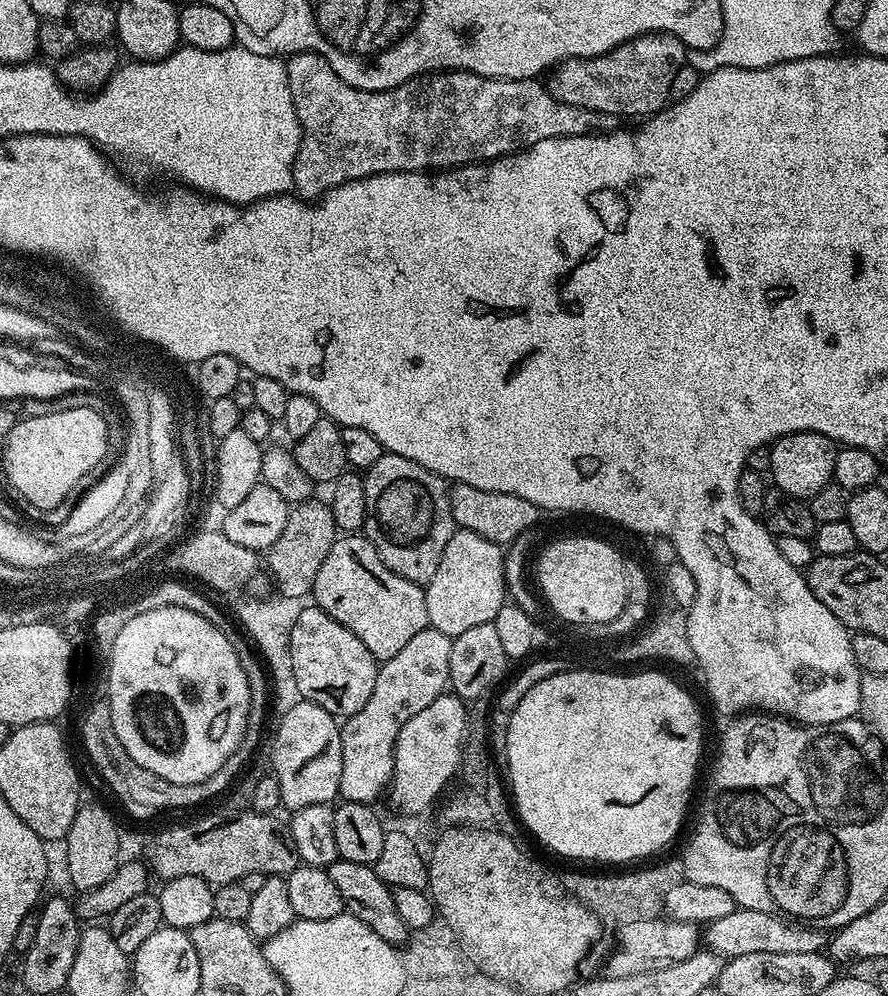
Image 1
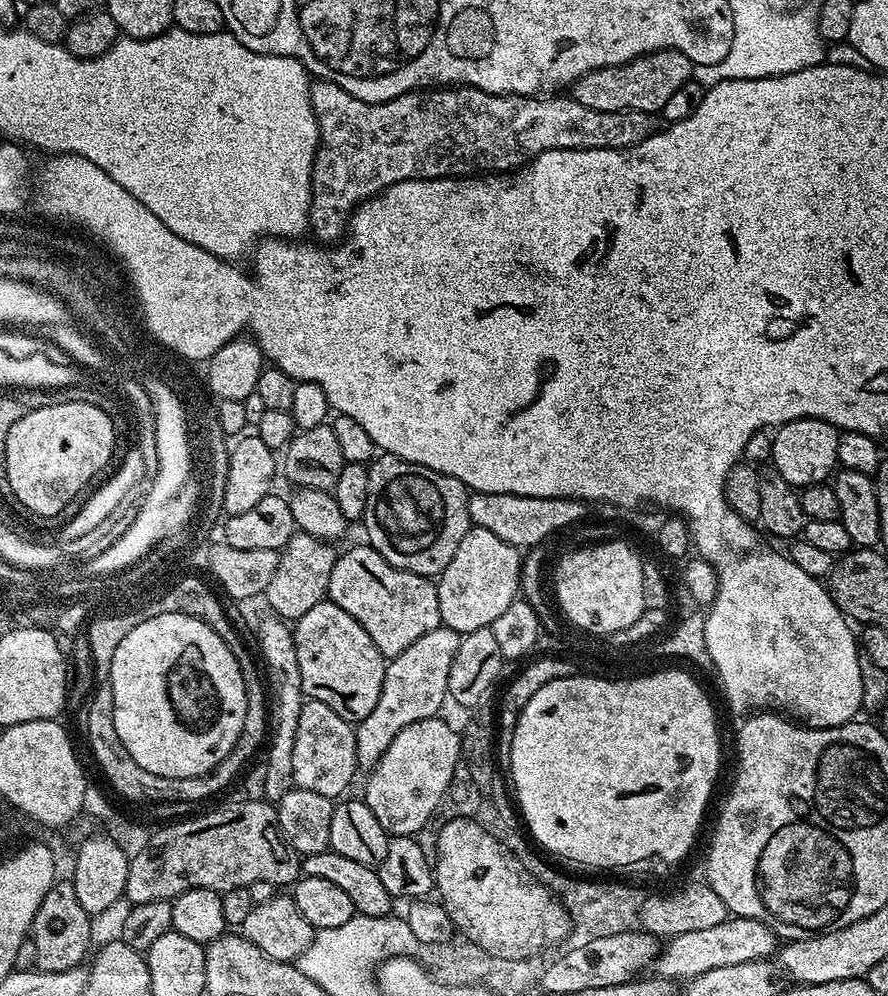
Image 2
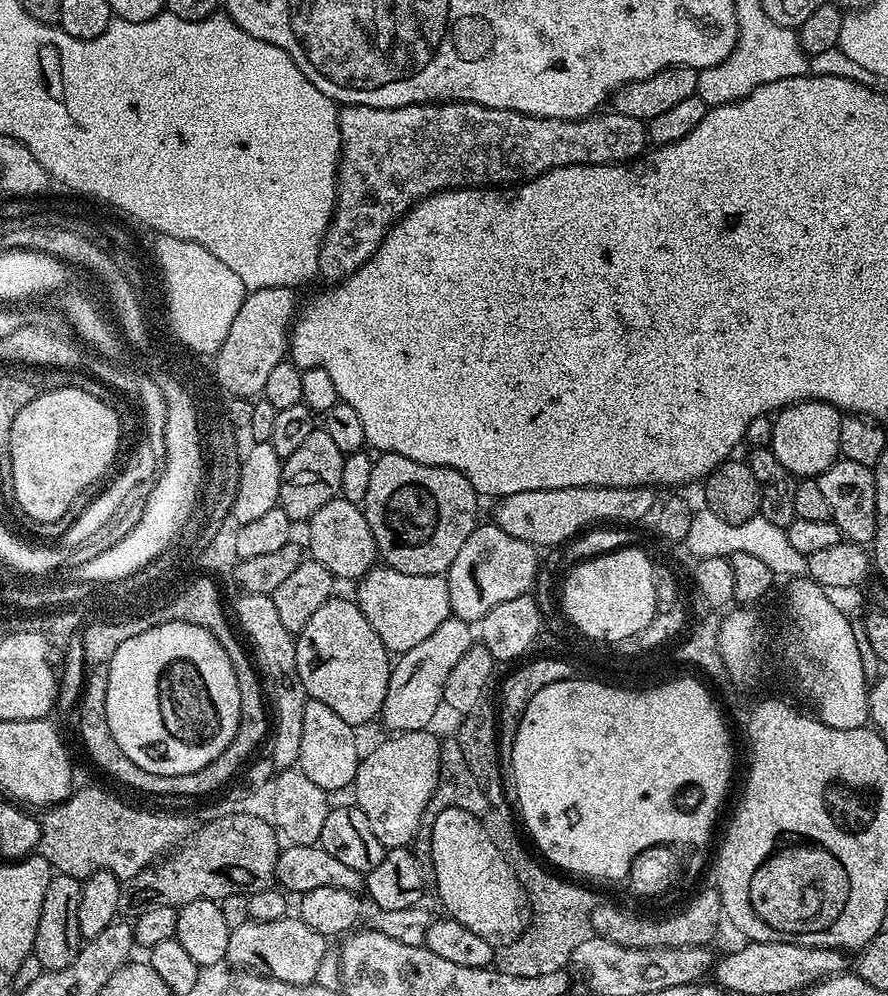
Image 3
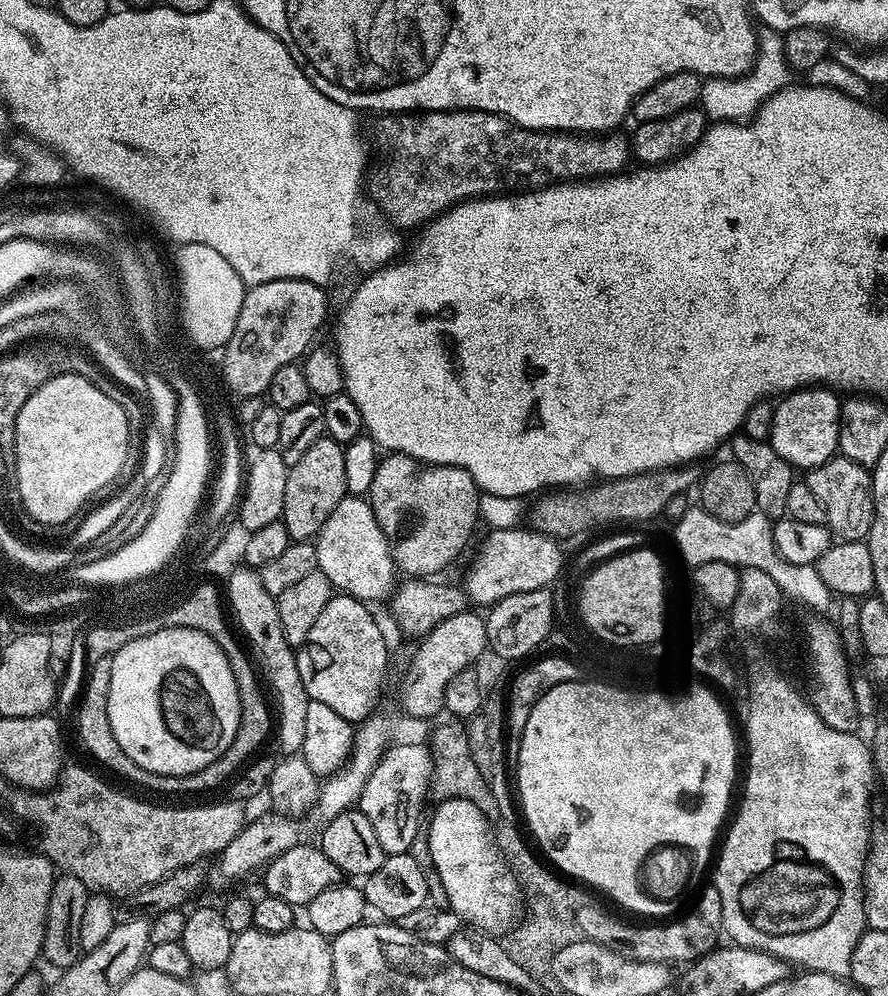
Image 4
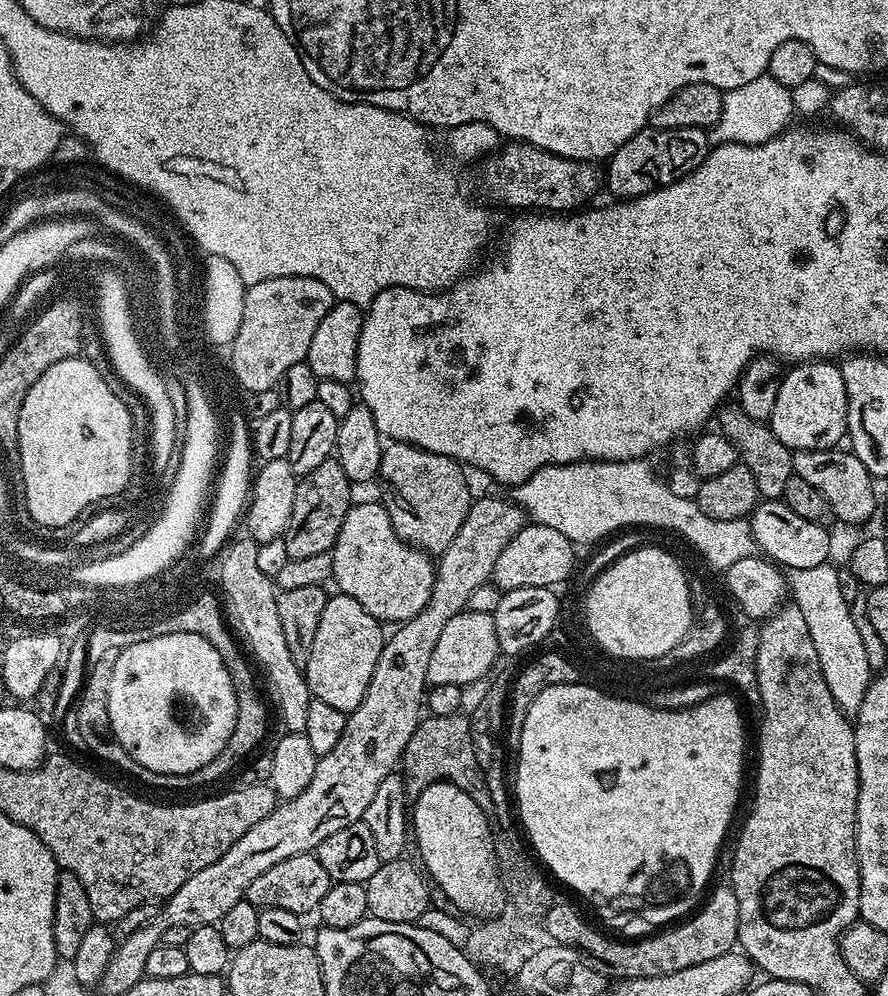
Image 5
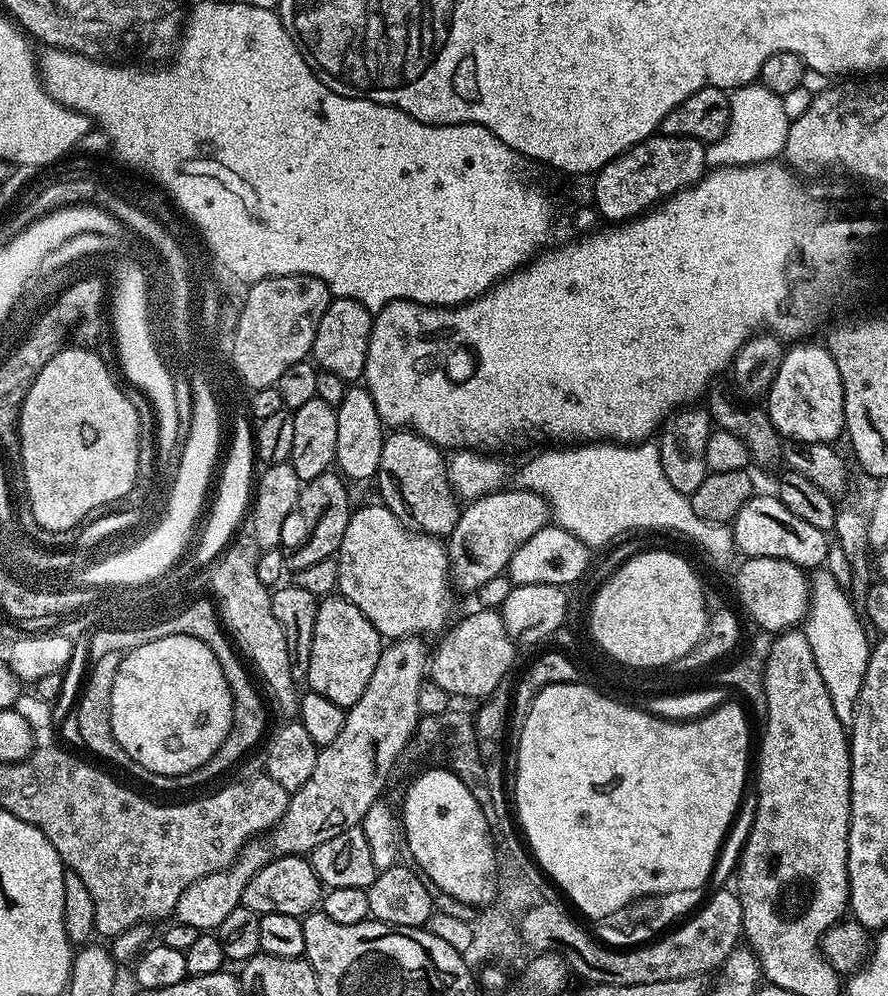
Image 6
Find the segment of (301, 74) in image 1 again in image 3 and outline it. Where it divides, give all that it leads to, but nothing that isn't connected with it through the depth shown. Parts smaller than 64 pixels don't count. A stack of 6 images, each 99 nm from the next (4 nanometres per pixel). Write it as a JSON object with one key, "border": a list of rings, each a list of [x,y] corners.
{"border":[[[454,100],[451,102],[429,102],[427,104],[407,104],[406,106],[398,106],[397,108],[375,108],[374,106],[362,106],[361,104],[349,104],[339,109],[340,113],[340,169],[336,172],[336,209],[332,211],[332,220],[328,224],[328,229],[324,232],[324,241],[320,243],[320,253],[318,254],[318,266],[320,267],[319,275],[325,276],[328,282],[339,282],[348,279],[352,276],[371,256],[374,255],[381,240],[388,235],[393,224],[408,211],[412,205],[418,203],[420,200],[425,200],[427,196],[432,196],[436,192],[446,192],[453,188],[482,188],[485,186],[516,186],[525,180],[530,180],[534,176],[541,176],[543,172],[548,172],[551,168],[561,168],[562,166],[570,166],[571,164],[623,164],[627,161],[637,159],[644,155],[646,149],[649,147],[650,141],[648,138],[648,130],[645,121],[627,116],[615,110],[600,110],[590,116],[583,116],[581,120],[559,120],[558,118],[542,118],[541,116],[527,116],[521,112],[514,110],[498,110],[490,106],[482,106],[481,104],[474,104],[462,100]]]}

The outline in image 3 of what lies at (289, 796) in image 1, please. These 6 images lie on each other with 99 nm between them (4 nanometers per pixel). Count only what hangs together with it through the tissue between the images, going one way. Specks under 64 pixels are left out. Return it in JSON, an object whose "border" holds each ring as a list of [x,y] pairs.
{"border":[[[309,698],[306,702],[306,718],[302,718],[302,750],[298,767],[300,771],[314,782],[322,791],[335,794],[339,788],[353,783],[356,771],[362,759],[362,751],[356,745],[357,729],[351,724],[342,722],[330,706]]]}

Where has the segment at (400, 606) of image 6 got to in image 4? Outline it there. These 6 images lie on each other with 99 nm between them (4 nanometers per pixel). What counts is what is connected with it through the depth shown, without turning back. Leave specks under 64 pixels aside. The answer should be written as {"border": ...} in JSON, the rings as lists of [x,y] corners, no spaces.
{"border":[[[344,496],[334,509],[334,514],[326,518],[319,536],[314,540],[318,562],[316,567],[326,578],[330,578],[333,589],[355,600],[373,602],[393,595],[392,579],[398,576],[398,569],[392,561],[392,551],[388,539],[378,526],[371,503],[364,496]]]}

